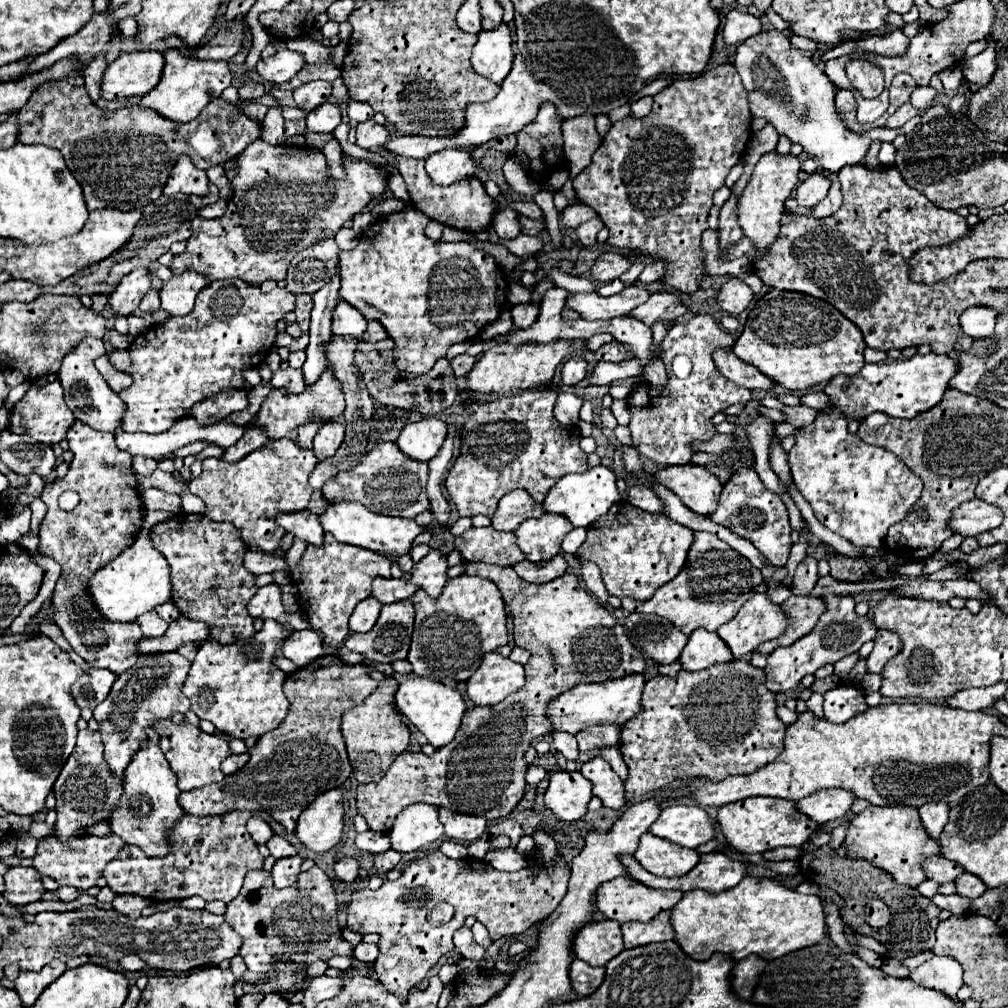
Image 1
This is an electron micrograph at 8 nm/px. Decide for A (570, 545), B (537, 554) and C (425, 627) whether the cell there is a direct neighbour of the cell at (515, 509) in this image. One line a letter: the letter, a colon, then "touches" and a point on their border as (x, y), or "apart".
A: apart
B: touches (527, 519)
C: apart

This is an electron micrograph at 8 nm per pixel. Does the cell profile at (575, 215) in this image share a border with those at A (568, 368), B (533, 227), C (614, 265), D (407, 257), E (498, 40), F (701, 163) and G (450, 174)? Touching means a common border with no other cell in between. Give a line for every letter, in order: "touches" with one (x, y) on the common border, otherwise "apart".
A: apart
B: apart
C: apart
D: apart
E: apart
F: touches (590, 207)
G: apart

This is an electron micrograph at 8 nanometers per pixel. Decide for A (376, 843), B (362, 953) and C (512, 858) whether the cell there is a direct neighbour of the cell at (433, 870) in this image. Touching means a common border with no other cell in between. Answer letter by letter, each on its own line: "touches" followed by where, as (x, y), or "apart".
A: apart
B: touches (377, 955)
C: touches (502, 870)

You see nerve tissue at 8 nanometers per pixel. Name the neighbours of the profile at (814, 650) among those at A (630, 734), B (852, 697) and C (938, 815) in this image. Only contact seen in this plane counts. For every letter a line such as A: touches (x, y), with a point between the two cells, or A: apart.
A: touches (766, 684)
B: apart
C: apart

